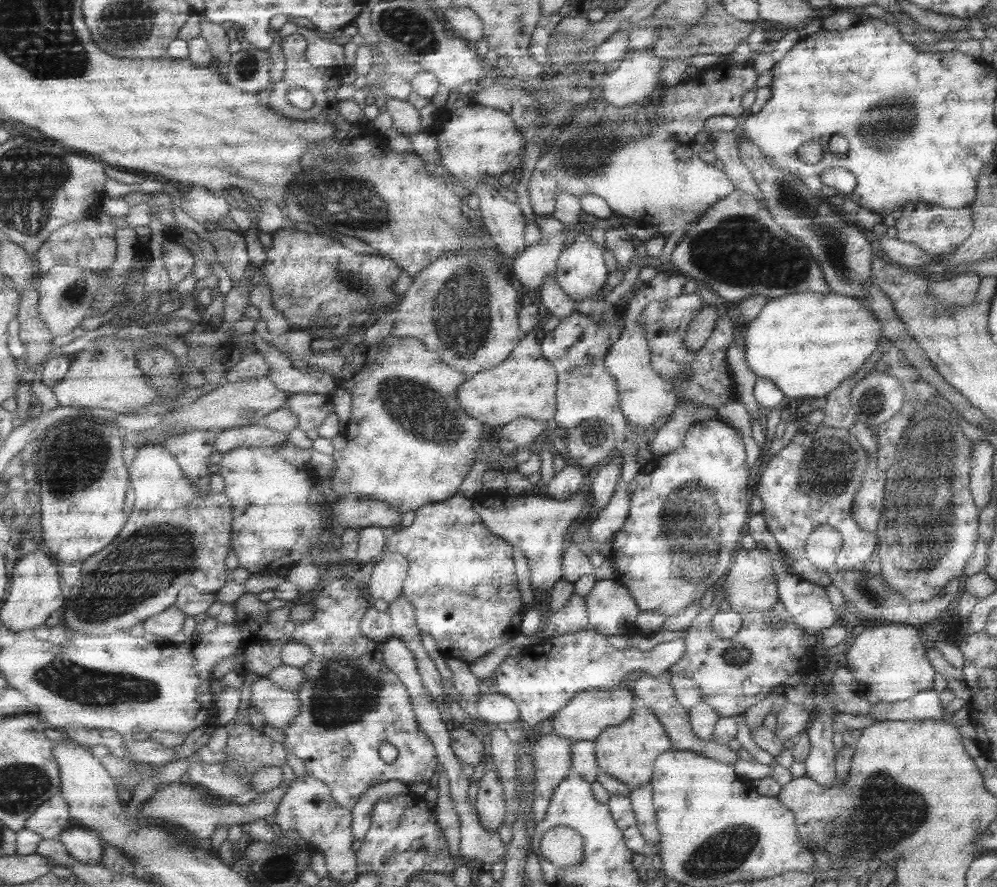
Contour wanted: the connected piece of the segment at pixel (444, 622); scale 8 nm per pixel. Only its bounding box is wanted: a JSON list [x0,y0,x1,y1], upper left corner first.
[386,495,525,662]

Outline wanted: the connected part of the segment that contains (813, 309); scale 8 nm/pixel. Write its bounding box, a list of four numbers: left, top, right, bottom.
[745,291,886,399]

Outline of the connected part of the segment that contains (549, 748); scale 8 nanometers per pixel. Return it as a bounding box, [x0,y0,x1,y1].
[531,734,572,822]

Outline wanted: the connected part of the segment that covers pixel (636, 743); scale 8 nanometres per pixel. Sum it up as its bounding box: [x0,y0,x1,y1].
[594,704,672,790]

